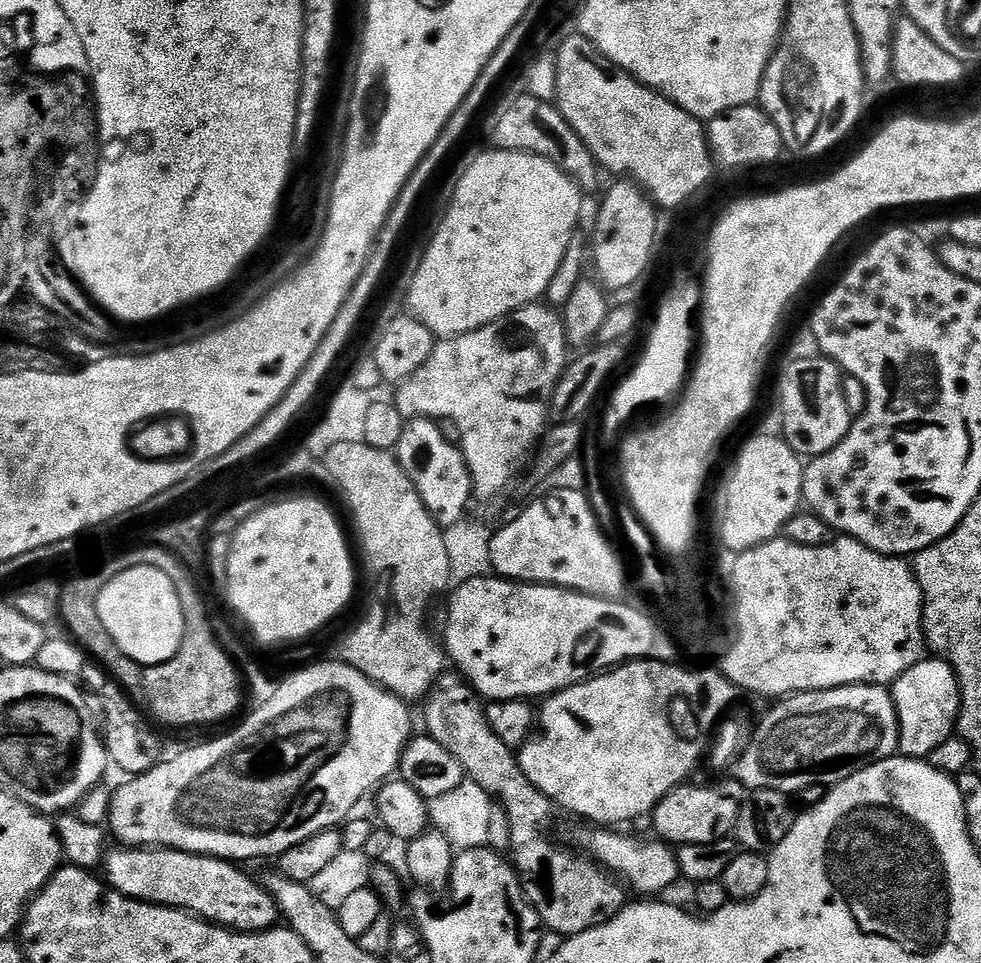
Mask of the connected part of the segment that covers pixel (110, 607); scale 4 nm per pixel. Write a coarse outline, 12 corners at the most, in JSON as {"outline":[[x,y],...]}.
{"outline":[[154,565],[107,582],[96,618],[144,668],[170,662],[185,620]]}

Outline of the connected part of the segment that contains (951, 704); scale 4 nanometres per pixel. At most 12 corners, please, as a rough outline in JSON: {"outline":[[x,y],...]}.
{"outline":[[921,658],[890,686],[899,755],[926,758],[954,735],[960,683]]}

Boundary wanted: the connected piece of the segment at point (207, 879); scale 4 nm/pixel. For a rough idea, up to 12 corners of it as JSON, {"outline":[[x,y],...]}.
{"outline":[[107,853],[107,883],[238,932],[266,932],[276,897],[215,856]]}

